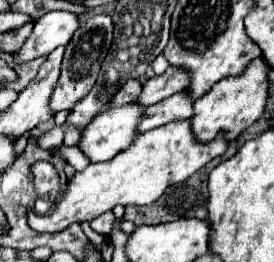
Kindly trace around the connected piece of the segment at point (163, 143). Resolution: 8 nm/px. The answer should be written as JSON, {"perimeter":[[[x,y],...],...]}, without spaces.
{"perimeter":[[[191,118],[169,122],[145,134],[139,134],[139,138],[135,138],[135,142],[127,150],[119,152],[115,158],[89,164],[85,170],[77,172],[69,180],[65,196],[61,202],[57,202],[53,212],[45,216],[29,216],[29,226],[37,232],[59,232],[73,222],[91,222],[95,216],[113,210],[117,204],[153,204],[161,198],[165,188],[193,176],[215,156],[221,156],[229,144],[231,142],[225,138],[223,132],[219,132],[211,142],[201,142],[193,132]]]}

